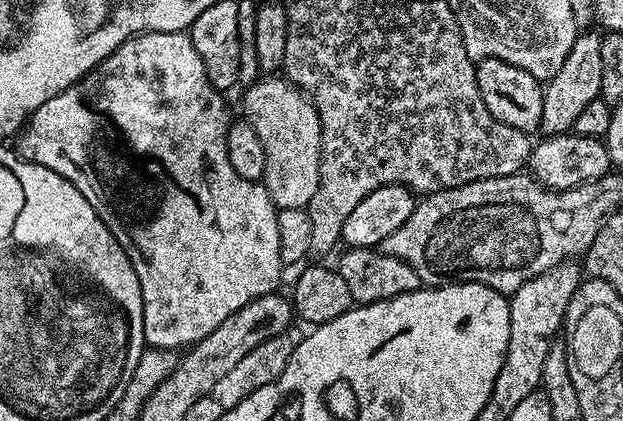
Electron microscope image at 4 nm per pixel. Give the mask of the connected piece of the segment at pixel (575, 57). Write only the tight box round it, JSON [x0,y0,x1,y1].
[541,31,601,135]

